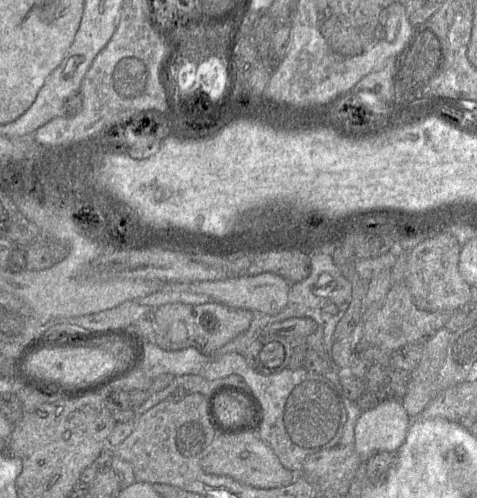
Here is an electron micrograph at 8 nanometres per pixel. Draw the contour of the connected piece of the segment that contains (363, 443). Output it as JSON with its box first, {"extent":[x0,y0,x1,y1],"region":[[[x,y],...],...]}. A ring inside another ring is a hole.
{"extent":[354,398,412,463],"region":[[[390,398],[362,411],[355,426],[354,448],[364,463],[377,452],[397,452],[412,422],[401,400]]]}

